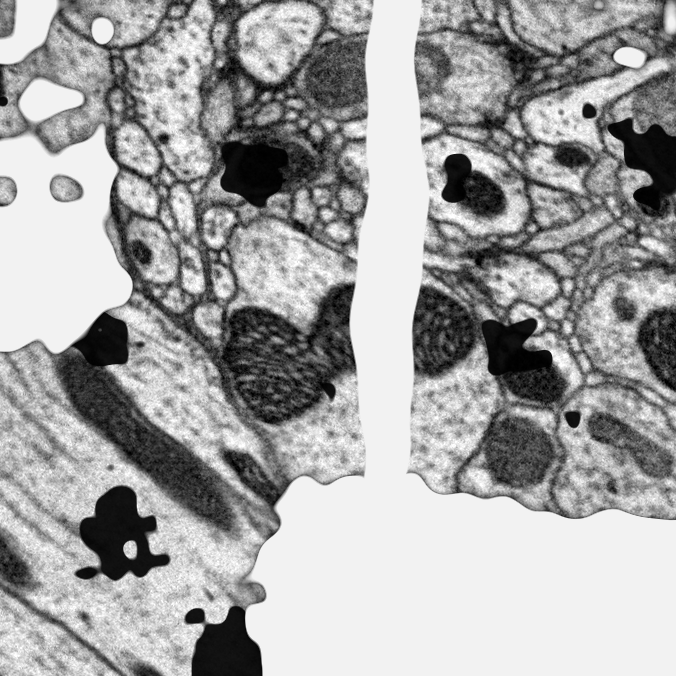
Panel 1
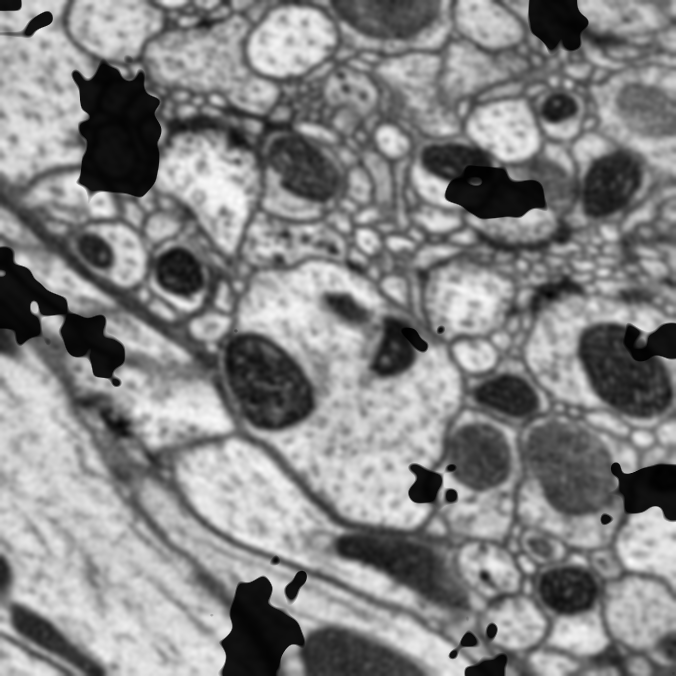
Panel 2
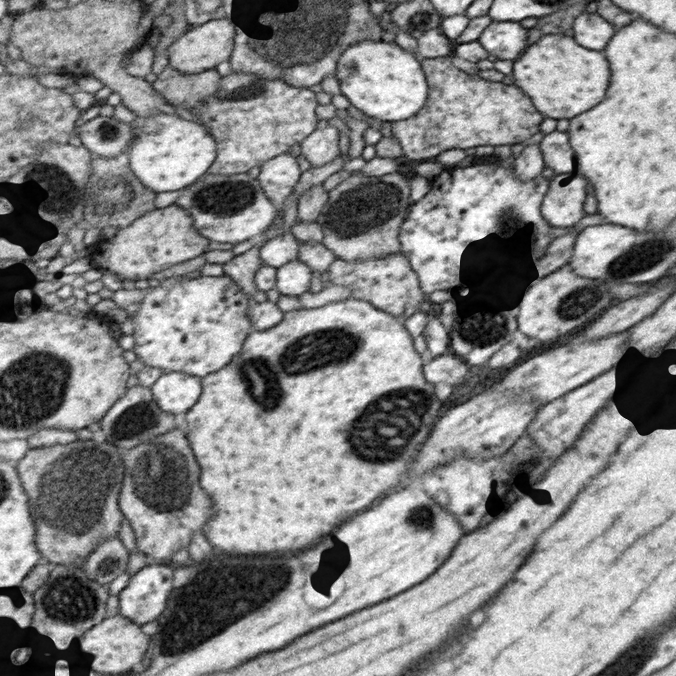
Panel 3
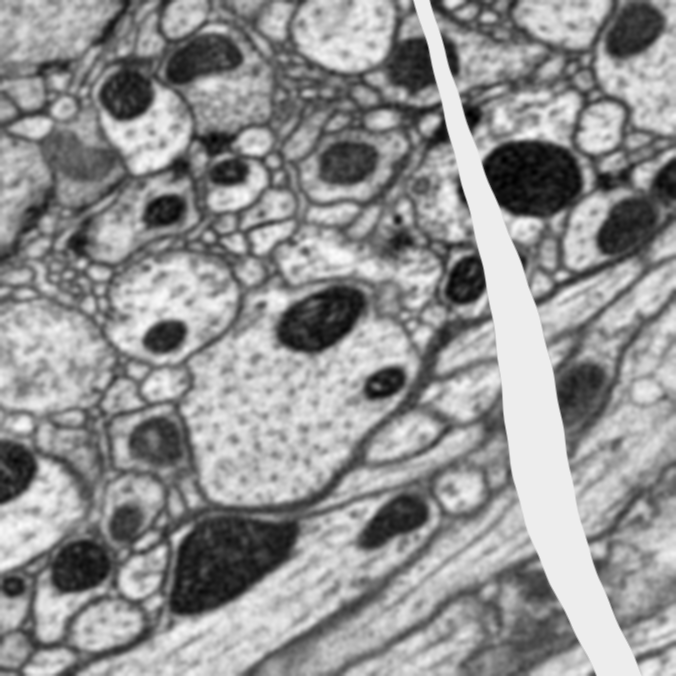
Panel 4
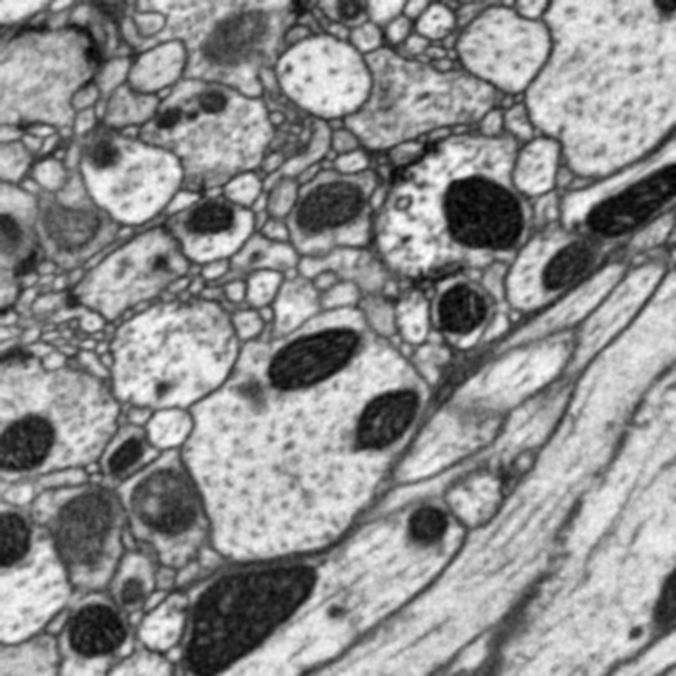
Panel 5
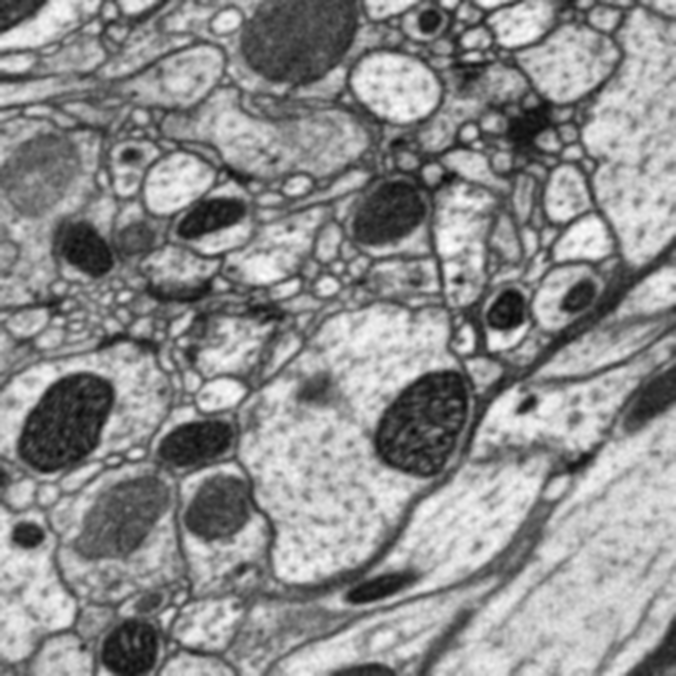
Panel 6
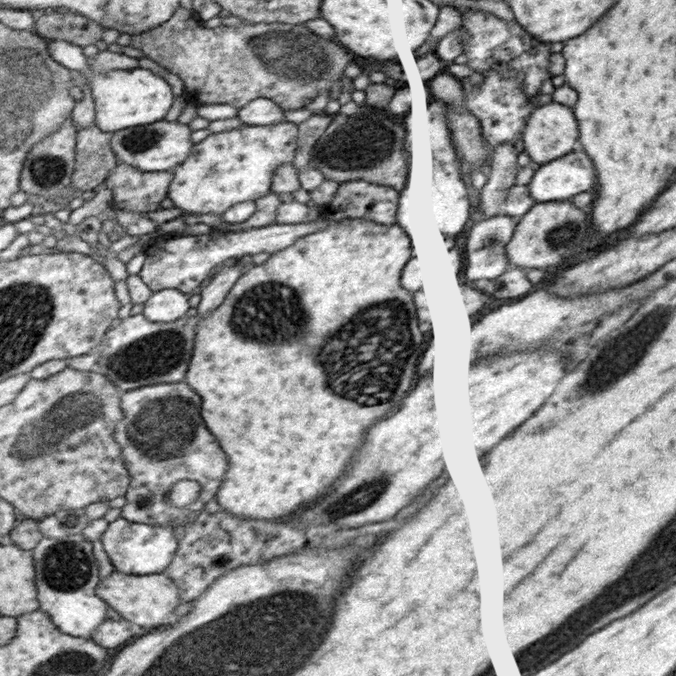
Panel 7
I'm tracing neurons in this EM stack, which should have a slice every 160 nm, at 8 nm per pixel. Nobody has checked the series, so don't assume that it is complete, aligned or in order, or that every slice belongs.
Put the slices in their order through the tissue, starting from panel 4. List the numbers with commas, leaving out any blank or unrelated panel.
4, 5, 3, 2, 6, 7, 1

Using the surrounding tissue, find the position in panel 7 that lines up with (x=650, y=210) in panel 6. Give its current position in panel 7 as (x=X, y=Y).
(x=638, y=145)

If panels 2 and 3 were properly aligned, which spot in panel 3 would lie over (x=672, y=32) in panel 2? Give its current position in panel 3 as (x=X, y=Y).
(x=10, y=48)

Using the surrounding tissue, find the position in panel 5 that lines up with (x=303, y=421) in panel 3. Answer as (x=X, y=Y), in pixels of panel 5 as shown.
(x=304, y=429)

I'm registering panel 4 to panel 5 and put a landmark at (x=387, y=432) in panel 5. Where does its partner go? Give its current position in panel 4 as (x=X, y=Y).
(x=384, y=398)

